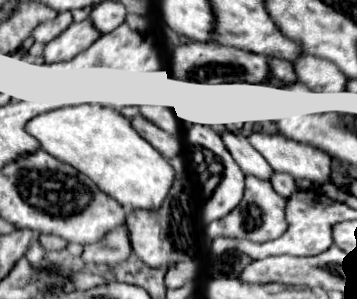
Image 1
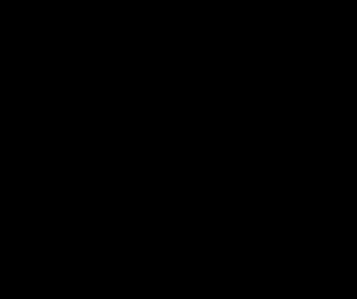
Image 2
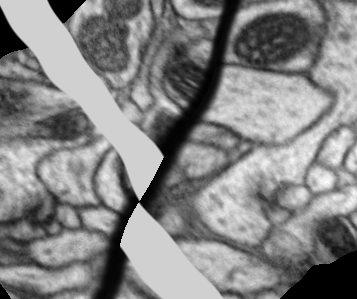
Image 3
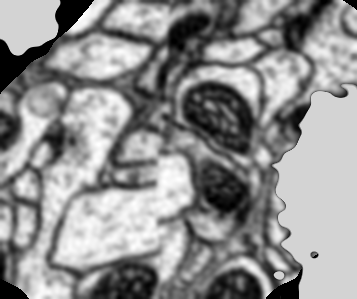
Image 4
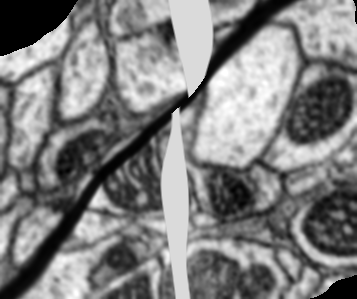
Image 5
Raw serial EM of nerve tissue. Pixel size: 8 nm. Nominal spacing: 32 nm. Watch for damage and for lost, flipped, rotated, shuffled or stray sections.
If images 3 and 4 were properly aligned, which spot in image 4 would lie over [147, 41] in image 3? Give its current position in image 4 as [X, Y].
[268, 215]

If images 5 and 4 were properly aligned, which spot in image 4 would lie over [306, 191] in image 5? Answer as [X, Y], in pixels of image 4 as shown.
[207, 265]

